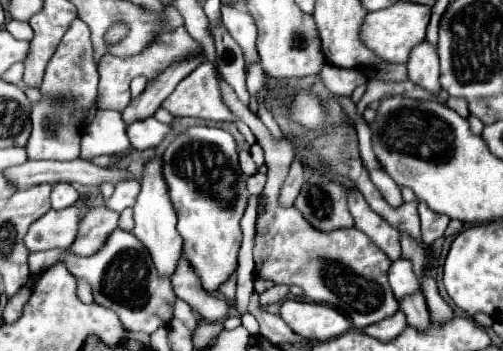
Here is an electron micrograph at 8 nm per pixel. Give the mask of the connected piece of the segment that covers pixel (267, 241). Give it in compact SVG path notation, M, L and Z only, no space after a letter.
M223 80L221 90L225 96L225 104L233 106L233 114L239 116L257 136L257 142L265 152L265 164L269 166L267 184L261 192L265 196L265 208L257 216L255 224L253 256L257 276L273 280L275 284L299 286L311 302L333 306L359 330L393 316L399 310L399 302L397 298L393 298L393 290L387 282L387 270L391 266L389 256L355 226L321 232L309 226L309 222L301 216L297 208L281 208L277 204L279 186L283 184L295 158L291 144L287 140L273 140L263 122L245 104L239 102L233 88Z

